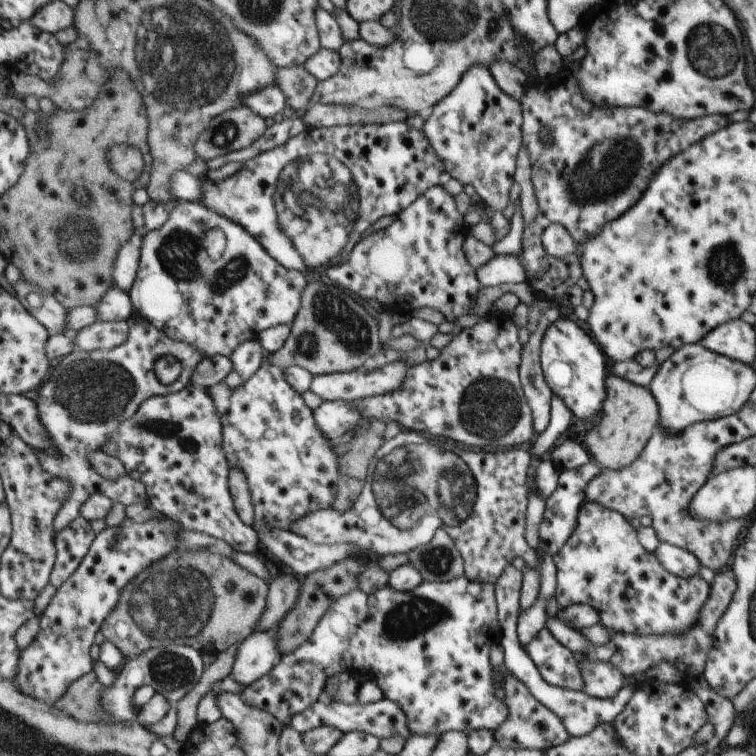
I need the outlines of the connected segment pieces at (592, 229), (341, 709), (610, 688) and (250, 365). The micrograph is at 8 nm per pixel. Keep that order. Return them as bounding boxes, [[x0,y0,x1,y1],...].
[[518,70,730,294],[290,696,412,740],[579,660,626,699],[223,339,265,389]]

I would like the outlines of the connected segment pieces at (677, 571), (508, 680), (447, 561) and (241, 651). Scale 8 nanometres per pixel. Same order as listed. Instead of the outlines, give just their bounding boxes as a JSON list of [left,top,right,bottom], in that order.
[[654,542,700,578],[494,675,571,750],[408,527,465,582],[232,631,280,687]]

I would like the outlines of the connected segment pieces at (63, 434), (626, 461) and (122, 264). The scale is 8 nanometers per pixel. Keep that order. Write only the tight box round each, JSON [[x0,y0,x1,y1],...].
[[36,310,204,531],[585,375,659,471],[113,233,143,293]]

